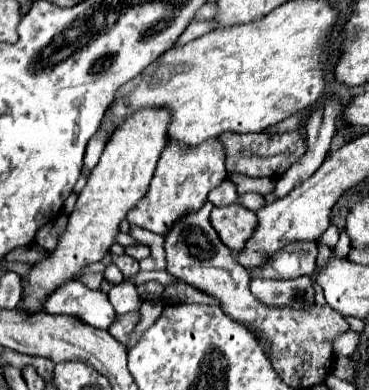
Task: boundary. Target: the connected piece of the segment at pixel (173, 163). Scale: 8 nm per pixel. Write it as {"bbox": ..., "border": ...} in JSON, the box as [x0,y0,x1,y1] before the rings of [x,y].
{"bbox":[127,137,225,235],"border":[[[217,137],[195,147],[183,147],[177,141],[169,141],[161,153],[145,197],[129,211],[127,221],[153,233],[165,235],[167,229],[171,229],[173,221],[177,221],[187,211],[197,211],[197,207],[207,201],[207,193],[215,189],[225,177],[225,147]]]}

